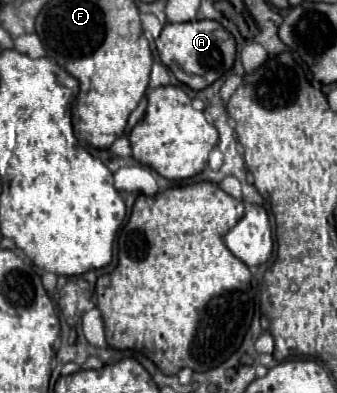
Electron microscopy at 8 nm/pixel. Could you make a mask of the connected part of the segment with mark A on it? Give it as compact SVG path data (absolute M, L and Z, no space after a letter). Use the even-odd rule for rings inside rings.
M190 20L182 24L166 24L156 38L160 60L172 70L178 82L200 92L228 74L236 62L236 40L216 20Z

